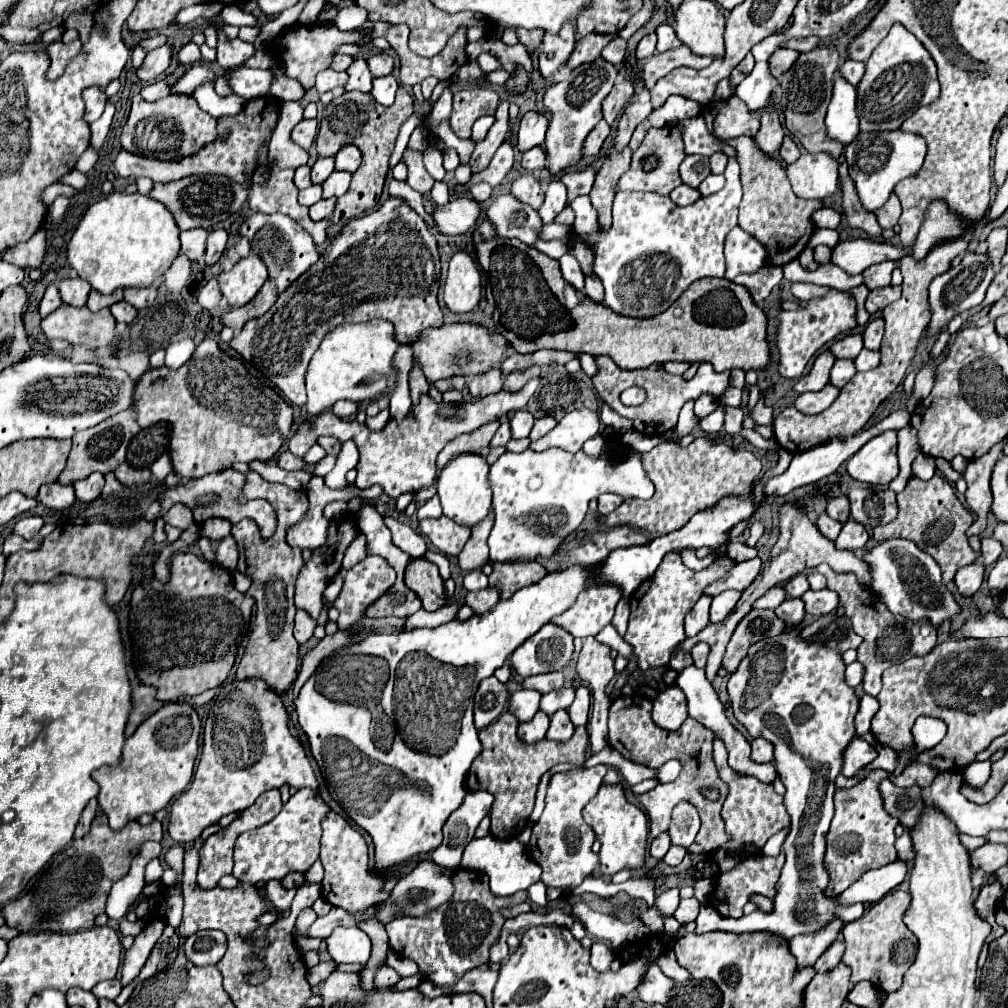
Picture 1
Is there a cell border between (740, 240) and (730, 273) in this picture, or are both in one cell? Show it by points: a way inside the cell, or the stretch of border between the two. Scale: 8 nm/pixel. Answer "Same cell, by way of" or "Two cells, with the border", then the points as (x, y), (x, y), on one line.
Same cell, by way of (736, 257)

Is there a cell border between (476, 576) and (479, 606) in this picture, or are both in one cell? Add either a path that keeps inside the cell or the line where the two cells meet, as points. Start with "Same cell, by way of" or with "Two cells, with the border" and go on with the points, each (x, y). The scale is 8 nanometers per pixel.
Two cells, with the border (468, 591), (482, 590), (483, 588), (486, 588), (488, 585)

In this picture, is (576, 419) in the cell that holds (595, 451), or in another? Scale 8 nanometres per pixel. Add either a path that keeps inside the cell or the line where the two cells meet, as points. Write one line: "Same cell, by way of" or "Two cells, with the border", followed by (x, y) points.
Two cells, with the border (582, 450), (583, 444), (585, 444), (587, 440), (593, 438), (599, 432)

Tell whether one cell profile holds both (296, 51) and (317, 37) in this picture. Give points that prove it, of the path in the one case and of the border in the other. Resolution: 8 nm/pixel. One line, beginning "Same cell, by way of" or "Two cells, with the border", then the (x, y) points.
Same cell, by way of (309, 47)

